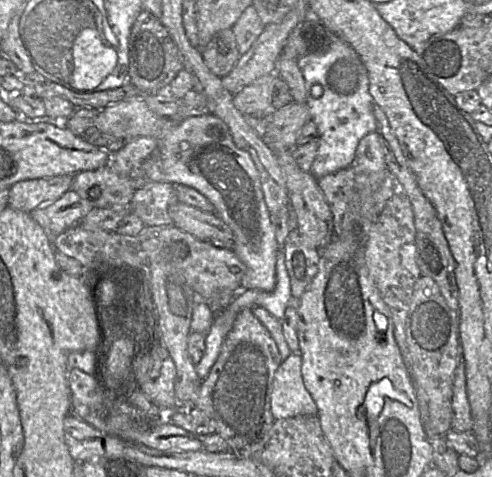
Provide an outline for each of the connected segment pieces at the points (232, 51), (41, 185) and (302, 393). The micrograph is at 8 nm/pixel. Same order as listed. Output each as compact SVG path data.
M232 28L216 33L201 49L207 68L220 79L227 76L237 64L240 54Z
M62 175L17 182L9 189L8 206L30 213L40 206L54 202L71 188L73 176Z
M291 352L275 372L271 393L271 412L275 420L317 415L317 406L303 383L301 365L301 355Z

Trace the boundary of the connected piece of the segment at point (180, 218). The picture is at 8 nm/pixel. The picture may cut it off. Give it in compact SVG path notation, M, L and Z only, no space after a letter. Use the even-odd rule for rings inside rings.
M180 201L171 204L168 211L173 225L177 228L216 247L233 248L233 233L216 213L205 212Z

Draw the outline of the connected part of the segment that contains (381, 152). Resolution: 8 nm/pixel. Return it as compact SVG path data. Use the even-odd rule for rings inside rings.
M377 132L369 133L360 140L351 166L356 172L383 171L388 168L386 152L387 148L381 135Z

